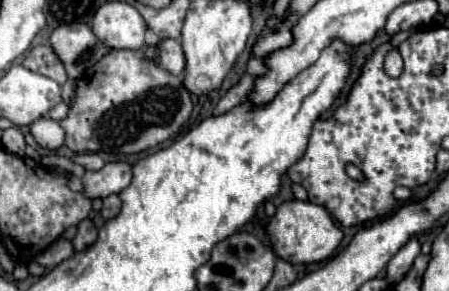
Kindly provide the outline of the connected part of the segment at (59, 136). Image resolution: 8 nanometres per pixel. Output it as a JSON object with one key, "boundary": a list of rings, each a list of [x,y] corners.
{"boundary":[[[39,118],[39,122],[31,124],[31,136],[45,150],[57,150],[65,144],[65,132],[59,122],[51,118]]]}

